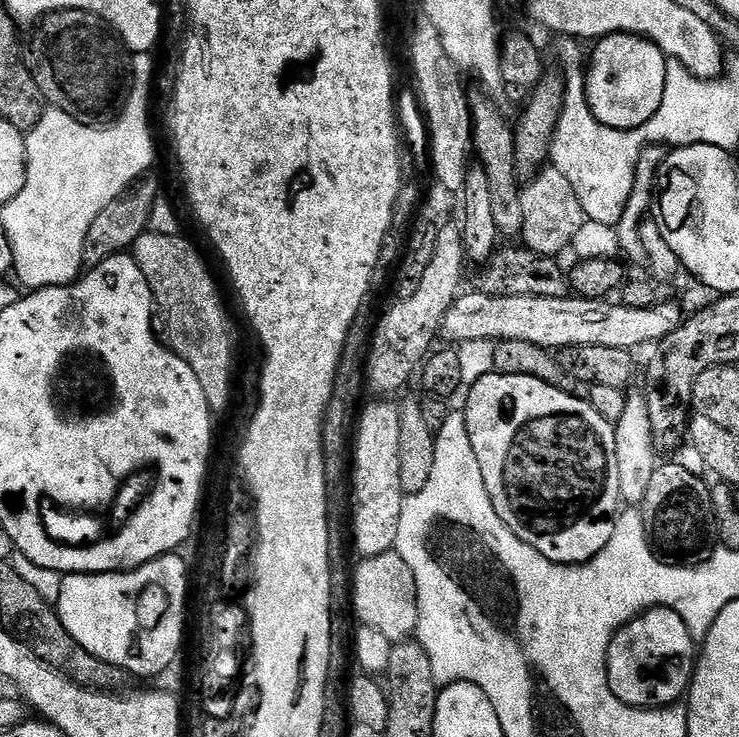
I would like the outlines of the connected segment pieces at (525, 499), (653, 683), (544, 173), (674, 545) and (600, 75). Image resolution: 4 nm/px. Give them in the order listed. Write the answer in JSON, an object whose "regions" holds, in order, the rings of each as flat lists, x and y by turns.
{"regions":[[[489,372,467,389,464,421,498,518,522,542,556,564,587,564,614,538,616,518,622,511,618,490,616,425,606,422,587,400,579,400,538,378]],[[650,608,640,616,634,617,624,628,618,629,616,637,610,642,608,647,608,685,615,696,623,704,629,704,632,708,667,708,685,699,689,684,692,683,692,673,696,671,696,661,698,659,698,644,692,641,692,632,689,621,682,619,673,608]],[[541,167,533,176,536,177,529,184,527,181,520,193,523,247,540,256,556,258,561,255,559,252,567,253,571,249,574,234,578,234,578,230,582,230,582,226,586,223,582,202,578,202,574,186,566,182,566,174,562,174,556,168]],[[661,463,650,478,642,505,648,544,666,564,695,566,706,562,718,547,716,510,709,481,680,464]],[[616,32,612,36,602,36,595,41,592,52,592,61,586,64,586,83,584,92,588,95,588,105,602,122,611,128,617,128,623,132,630,132,634,128,640,128,662,106,664,91,666,90,666,66,669,57,652,40,646,40,643,36,634,36,631,32]]]}

